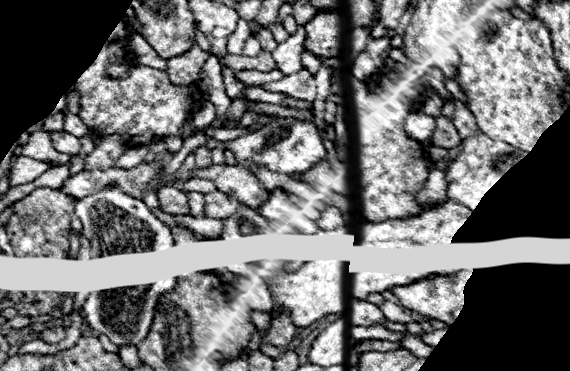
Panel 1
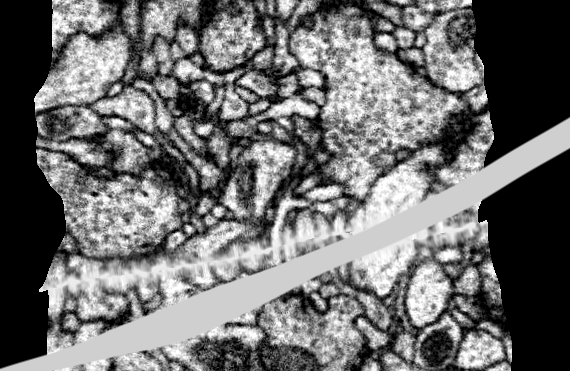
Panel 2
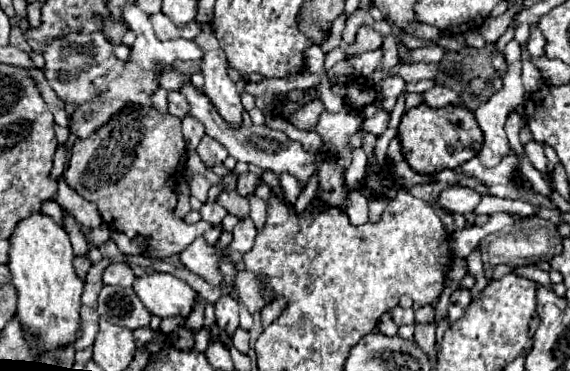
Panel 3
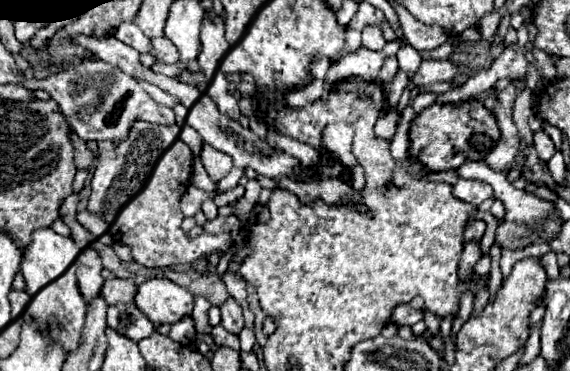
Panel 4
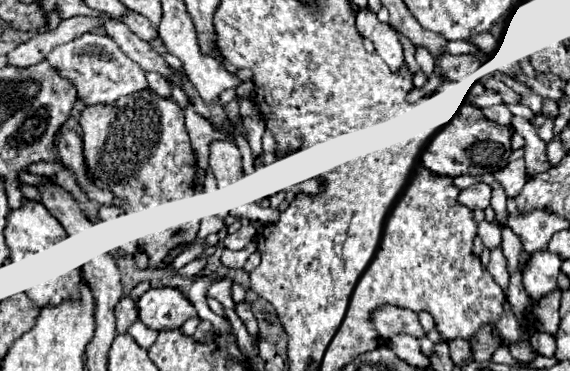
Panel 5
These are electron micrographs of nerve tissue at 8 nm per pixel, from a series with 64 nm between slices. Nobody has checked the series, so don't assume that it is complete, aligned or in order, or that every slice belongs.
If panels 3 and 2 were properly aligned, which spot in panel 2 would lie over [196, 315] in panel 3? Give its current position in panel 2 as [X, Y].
[440, 269]

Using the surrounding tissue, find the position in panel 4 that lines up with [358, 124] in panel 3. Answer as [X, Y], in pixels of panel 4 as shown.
[356, 135]

